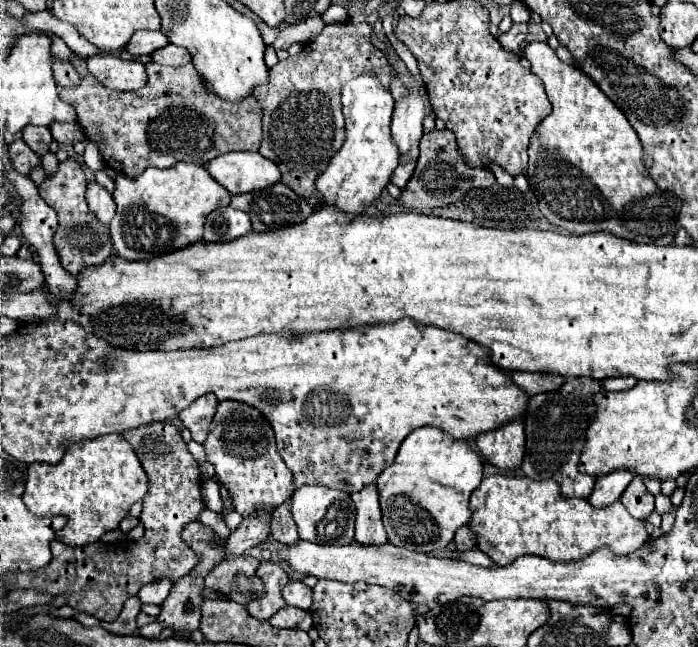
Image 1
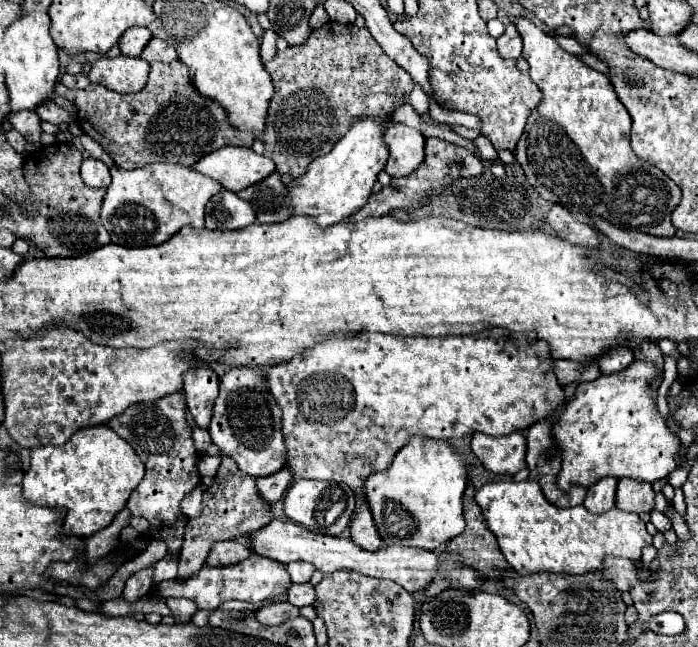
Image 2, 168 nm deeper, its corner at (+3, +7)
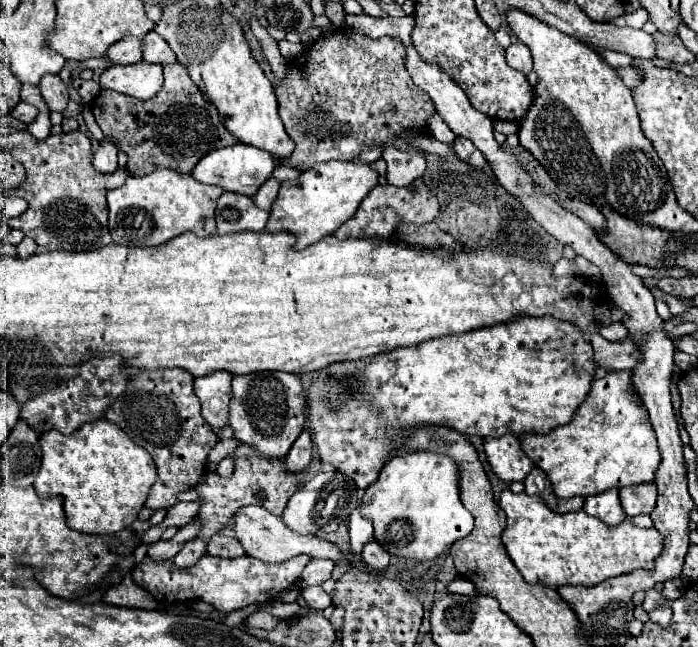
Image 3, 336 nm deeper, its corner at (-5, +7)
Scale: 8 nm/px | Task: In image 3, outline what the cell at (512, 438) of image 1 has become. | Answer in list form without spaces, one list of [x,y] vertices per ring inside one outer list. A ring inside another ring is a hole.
[[[513,434],[485,438],[485,454],[491,470],[505,482],[523,482],[529,470],[535,468],[533,460],[521,450],[519,438]]]

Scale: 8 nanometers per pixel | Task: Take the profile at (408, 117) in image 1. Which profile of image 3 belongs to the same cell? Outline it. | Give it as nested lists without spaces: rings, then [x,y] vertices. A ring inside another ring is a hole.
[[[385,148],[383,160],[387,162],[387,182],[393,186],[409,186],[425,172],[425,154],[409,154],[395,148]]]

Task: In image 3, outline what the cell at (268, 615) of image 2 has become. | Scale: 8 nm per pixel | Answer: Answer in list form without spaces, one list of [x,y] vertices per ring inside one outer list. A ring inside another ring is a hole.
[[[255,612],[251,616],[245,618],[245,626],[247,628],[263,628],[263,630],[273,630],[273,626],[279,624],[279,618],[271,616],[269,612]]]

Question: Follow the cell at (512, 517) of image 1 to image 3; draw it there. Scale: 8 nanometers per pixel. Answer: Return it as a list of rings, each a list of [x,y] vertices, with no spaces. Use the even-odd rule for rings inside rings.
[[[505,490],[499,500],[507,514],[507,528],[503,544],[529,584],[543,584],[549,588],[561,586],[597,586],[599,582],[633,572],[637,568],[653,570],[655,558],[663,550],[663,538],[655,528],[637,528],[627,518],[615,528],[605,526],[599,518],[579,512],[555,514],[539,496],[513,494]]]

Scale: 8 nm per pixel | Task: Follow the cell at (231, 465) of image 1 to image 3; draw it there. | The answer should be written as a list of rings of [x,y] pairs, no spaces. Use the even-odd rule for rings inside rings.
[[[255,372],[233,376],[233,398],[229,426],[235,438],[269,458],[283,458],[305,426],[305,394],[301,378],[289,372]]]

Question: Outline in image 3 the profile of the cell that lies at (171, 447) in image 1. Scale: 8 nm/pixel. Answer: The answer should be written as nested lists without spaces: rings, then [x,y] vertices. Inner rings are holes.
[[[181,368],[135,372],[129,376],[127,392],[109,406],[105,418],[121,426],[121,430],[155,460],[159,478],[145,502],[151,510],[167,510],[177,504],[177,492],[195,488],[205,472],[211,448],[219,442],[215,430],[201,416],[201,404],[193,392],[193,376]]]

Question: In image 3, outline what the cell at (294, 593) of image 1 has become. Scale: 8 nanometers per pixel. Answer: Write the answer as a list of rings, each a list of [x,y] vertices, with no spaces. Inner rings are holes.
[[[309,586],[301,590],[301,596],[305,598],[307,606],[313,610],[325,610],[327,606],[331,606],[331,598],[329,594],[321,588],[321,586]]]

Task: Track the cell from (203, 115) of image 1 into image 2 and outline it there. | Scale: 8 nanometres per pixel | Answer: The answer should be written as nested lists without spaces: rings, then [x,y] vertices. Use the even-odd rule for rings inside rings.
[[[181,60],[169,64],[153,62],[145,88],[133,94],[119,94],[93,82],[83,90],[71,90],[59,82],[55,84],[55,94],[77,106],[83,132],[99,142],[113,162],[125,170],[141,168],[151,162],[193,166],[213,150],[223,146],[253,146],[255,140],[253,132],[229,124],[227,112],[219,102],[197,92]]]

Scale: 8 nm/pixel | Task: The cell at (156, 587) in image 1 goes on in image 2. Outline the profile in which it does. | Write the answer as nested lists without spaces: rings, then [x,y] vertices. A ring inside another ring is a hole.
[[[165,556],[153,566],[153,586],[165,582],[165,580],[175,580],[177,578],[177,558]]]

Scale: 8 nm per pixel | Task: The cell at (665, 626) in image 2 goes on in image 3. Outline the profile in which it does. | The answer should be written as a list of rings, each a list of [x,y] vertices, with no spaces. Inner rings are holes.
[[[669,606],[655,608],[653,612],[649,612],[649,618],[651,618],[651,622],[655,622],[655,624],[659,624],[659,626],[669,626],[671,610],[669,610]]]

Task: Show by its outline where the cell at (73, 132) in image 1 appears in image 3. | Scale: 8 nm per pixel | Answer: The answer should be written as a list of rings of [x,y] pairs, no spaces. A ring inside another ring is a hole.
[[[47,74],[45,78],[41,78],[39,90],[41,90],[49,110],[59,110],[59,112],[65,110],[65,106],[69,102],[69,92],[57,74]]]

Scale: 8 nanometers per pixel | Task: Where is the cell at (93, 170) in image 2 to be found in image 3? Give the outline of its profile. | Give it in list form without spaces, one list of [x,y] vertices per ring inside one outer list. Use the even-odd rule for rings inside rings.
[[[103,138],[99,144],[99,150],[95,152],[93,166],[101,172],[115,172],[117,170],[117,142],[113,138]]]

